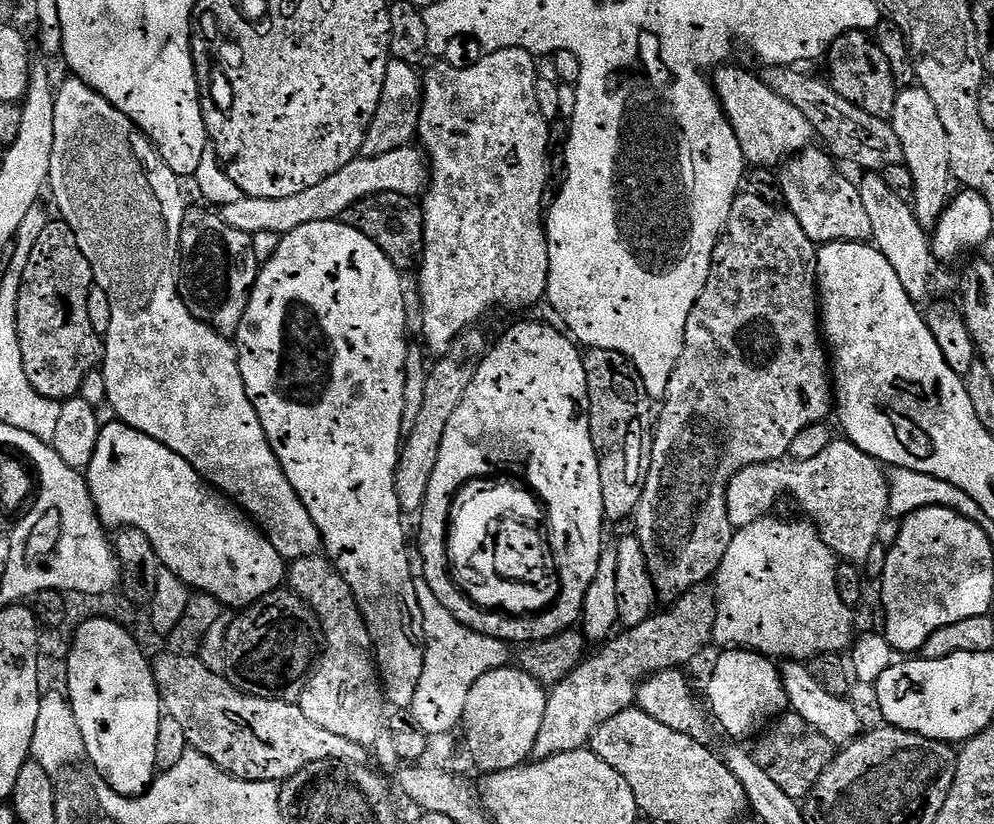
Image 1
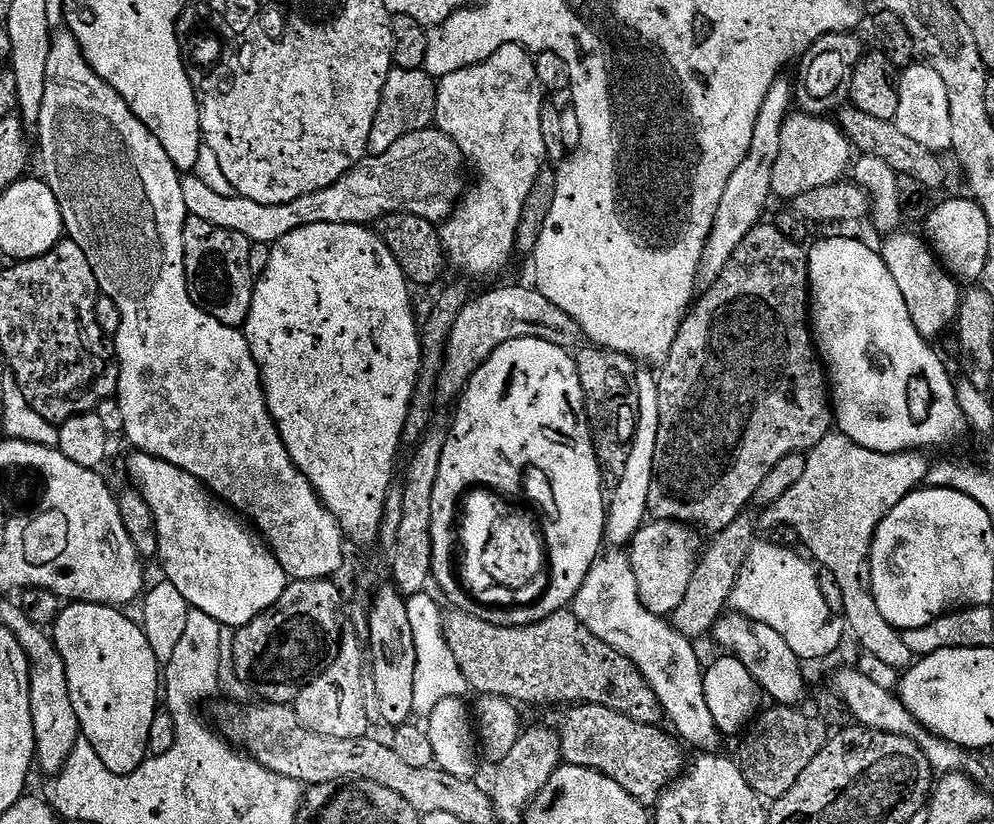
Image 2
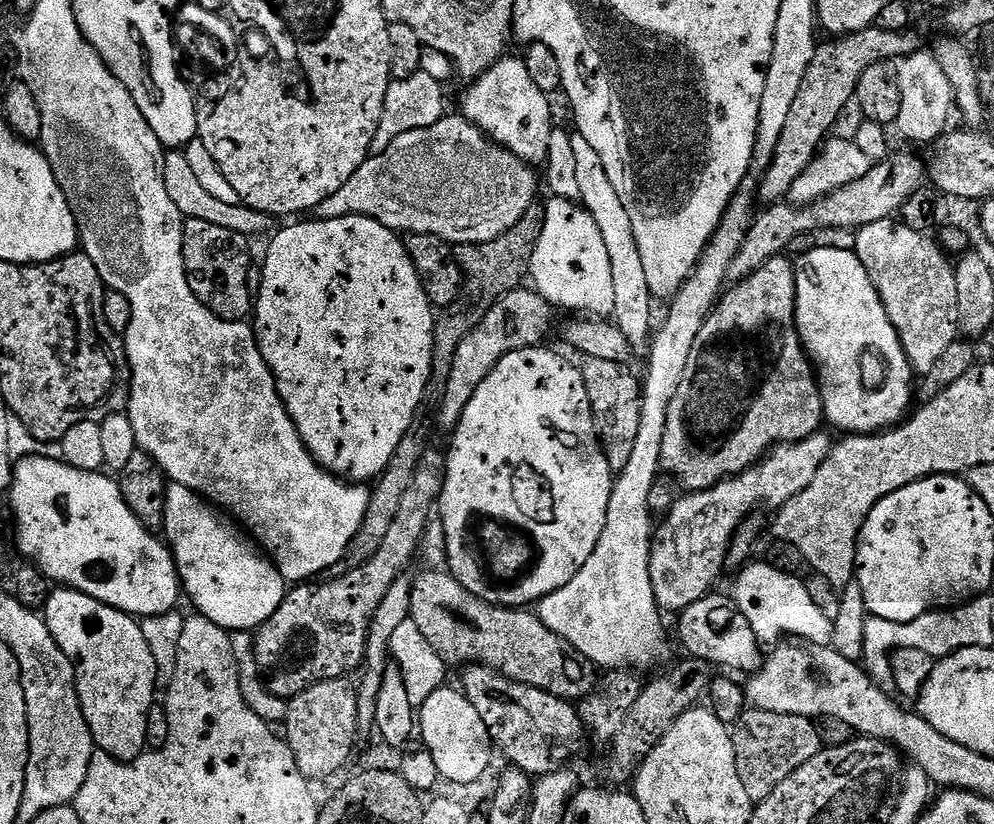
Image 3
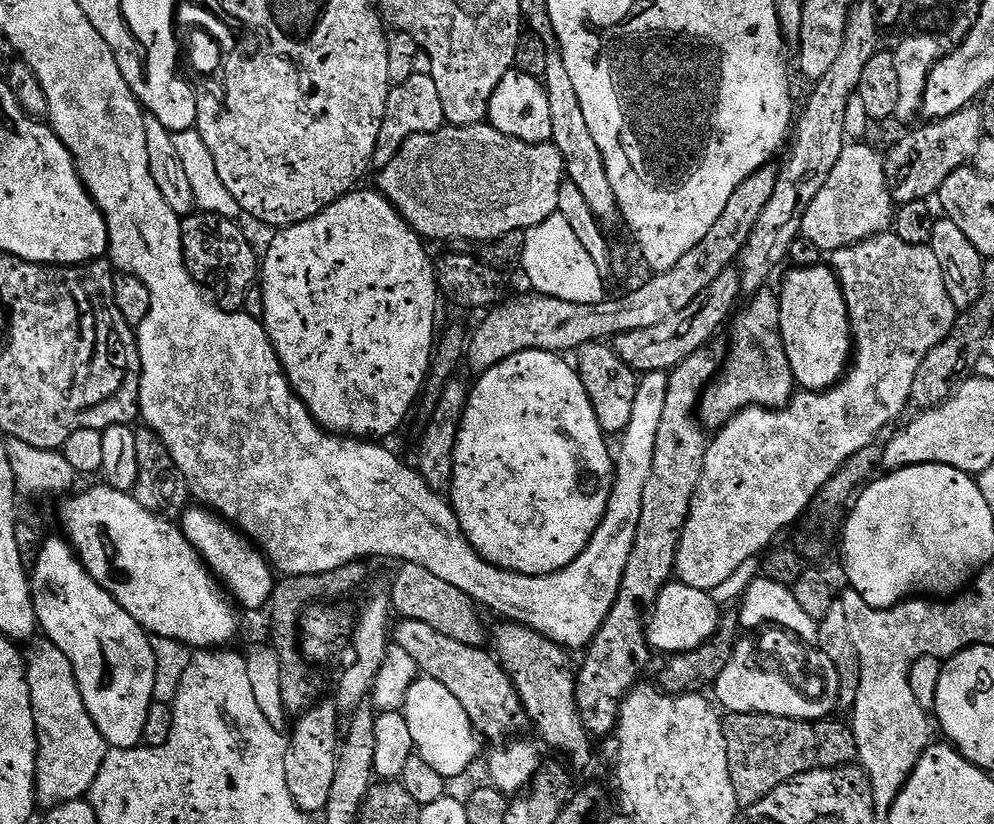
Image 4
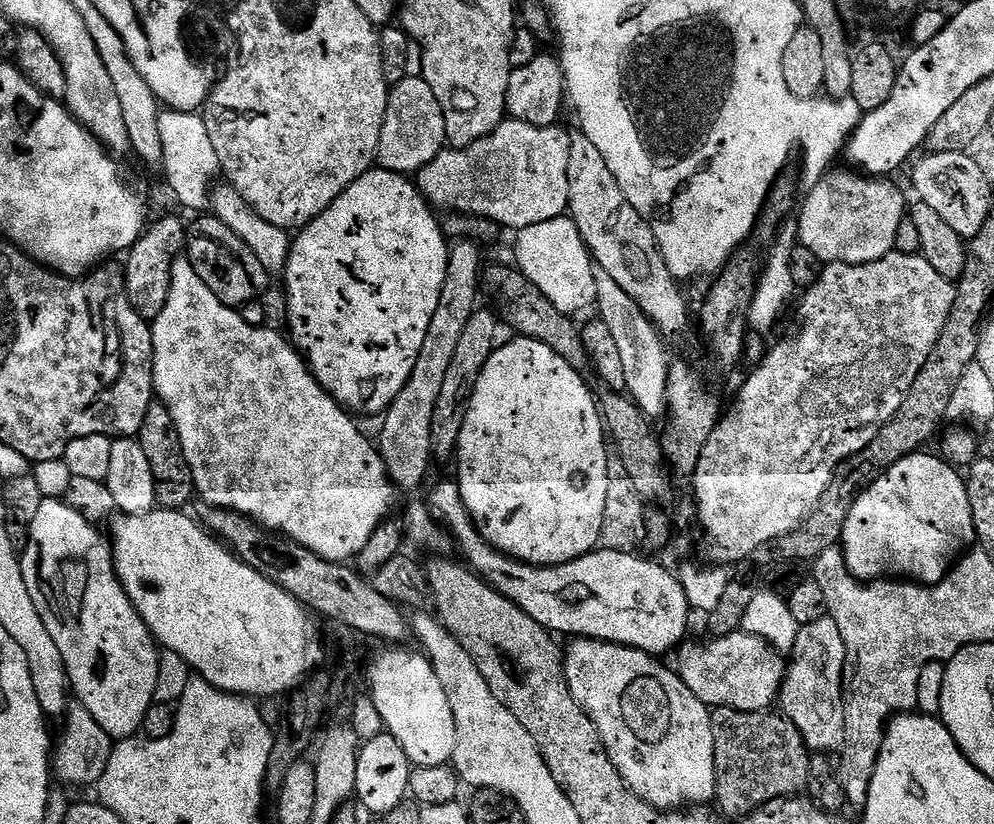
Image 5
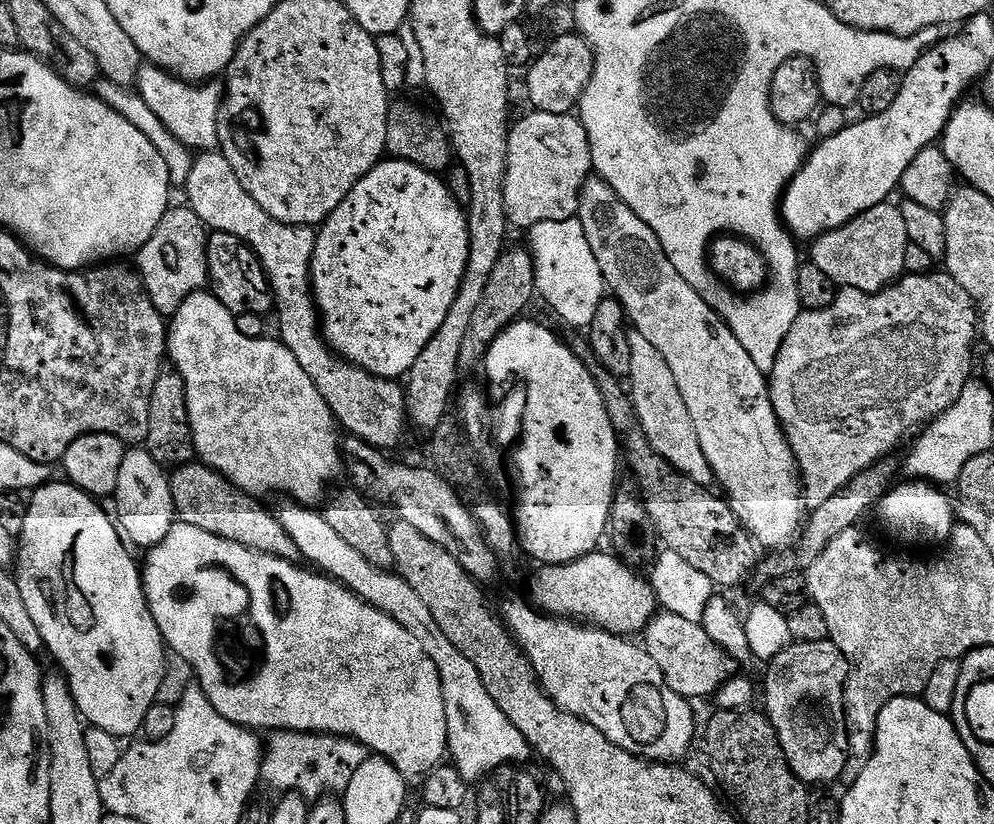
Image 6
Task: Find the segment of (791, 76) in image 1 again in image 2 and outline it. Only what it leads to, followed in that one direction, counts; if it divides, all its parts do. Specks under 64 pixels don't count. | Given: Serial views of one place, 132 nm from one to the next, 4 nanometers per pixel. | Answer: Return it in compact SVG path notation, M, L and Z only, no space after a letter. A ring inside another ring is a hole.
M845 106L839 109L838 123L857 153L882 158L886 166L890 166L901 176L909 175L910 178L916 178L927 190L940 188L947 182L948 164L943 160L945 157L920 146L911 138L906 138L893 121L870 118L870 114L862 114L862 110Z

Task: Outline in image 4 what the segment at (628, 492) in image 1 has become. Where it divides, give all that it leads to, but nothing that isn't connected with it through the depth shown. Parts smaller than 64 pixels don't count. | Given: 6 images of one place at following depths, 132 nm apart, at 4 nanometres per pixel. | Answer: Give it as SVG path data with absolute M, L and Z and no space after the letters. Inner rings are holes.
M599 340L576 349L574 367L580 373L582 386L586 386L586 394L590 398L590 406L594 406L594 414L598 418L600 429L609 437L627 432L630 418L634 415L637 372L626 366L622 358L618 358L615 347L611 343Z

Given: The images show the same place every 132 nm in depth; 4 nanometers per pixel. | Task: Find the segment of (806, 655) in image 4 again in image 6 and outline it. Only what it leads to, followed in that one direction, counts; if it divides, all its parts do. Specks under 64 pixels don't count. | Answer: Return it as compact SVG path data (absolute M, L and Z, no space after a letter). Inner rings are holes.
M668 611L657 613L648 624L642 636L642 644L654 662L658 663L670 690L687 700L713 697L721 685L735 675L738 668L735 660L706 634L701 623L690 622Z

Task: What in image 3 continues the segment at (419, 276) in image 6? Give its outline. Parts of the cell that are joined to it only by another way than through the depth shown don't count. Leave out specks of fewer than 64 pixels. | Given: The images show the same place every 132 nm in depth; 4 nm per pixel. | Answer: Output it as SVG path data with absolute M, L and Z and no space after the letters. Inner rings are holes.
M347 216L329 220L304 218L289 224L292 225L282 229L269 242L268 253L262 260L262 286L260 292L254 296L256 341L262 350L262 358L266 358L266 366L270 366L272 377L276 380L278 394L302 442L308 447L309 454L334 476L349 482L372 482L386 470L390 458L394 458L394 450L398 450L402 434L410 430L410 422L414 422L414 414L424 397L426 382L432 373L437 313L434 311L434 305L426 298L426 290L422 290L418 270L414 270L414 262L410 262L410 254L403 239L386 226L382 226L382 222L374 222L374 218L365 216Z

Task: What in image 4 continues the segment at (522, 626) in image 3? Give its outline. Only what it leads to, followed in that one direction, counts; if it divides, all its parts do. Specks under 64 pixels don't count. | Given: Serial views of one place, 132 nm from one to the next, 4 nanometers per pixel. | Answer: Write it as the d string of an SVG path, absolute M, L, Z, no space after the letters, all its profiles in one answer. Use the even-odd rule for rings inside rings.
M401 563L396 577L391 577L392 607L405 620L421 620L426 626L434 626L438 634L446 634L446 638L455 638L458 642L466 642L466 646L481 647L486 640L486 628L480 621L481 609L458 586L450 586L450 582L442 582L435 574L430 574L422 566Z

